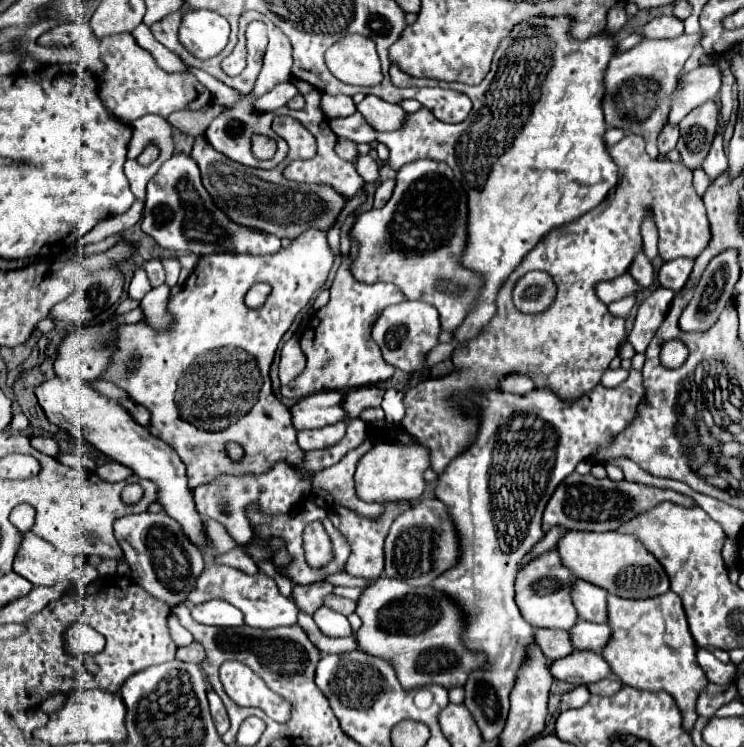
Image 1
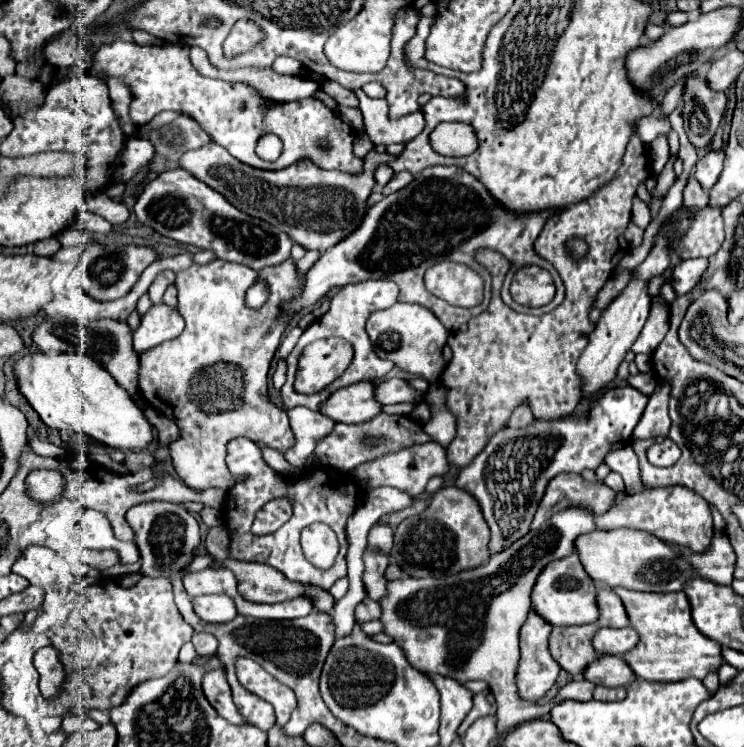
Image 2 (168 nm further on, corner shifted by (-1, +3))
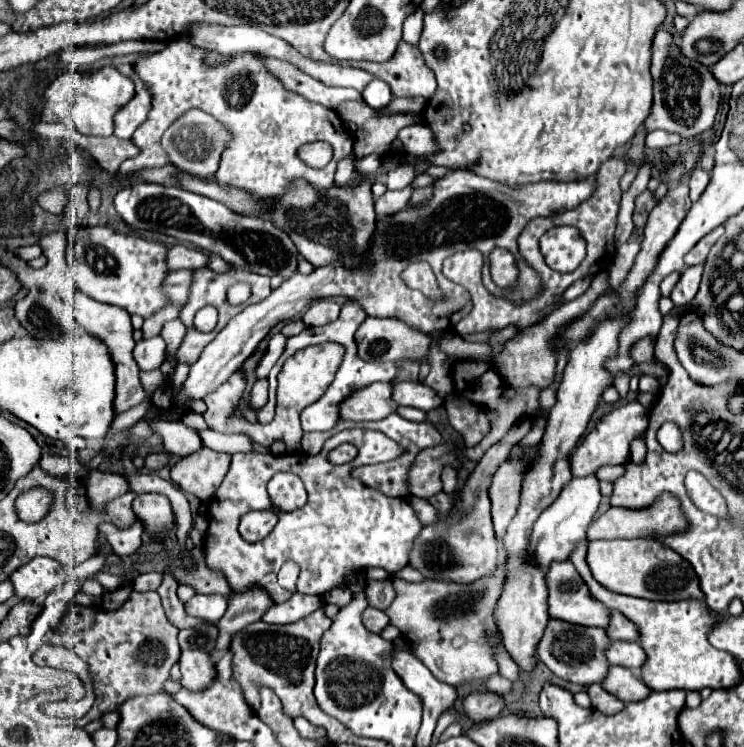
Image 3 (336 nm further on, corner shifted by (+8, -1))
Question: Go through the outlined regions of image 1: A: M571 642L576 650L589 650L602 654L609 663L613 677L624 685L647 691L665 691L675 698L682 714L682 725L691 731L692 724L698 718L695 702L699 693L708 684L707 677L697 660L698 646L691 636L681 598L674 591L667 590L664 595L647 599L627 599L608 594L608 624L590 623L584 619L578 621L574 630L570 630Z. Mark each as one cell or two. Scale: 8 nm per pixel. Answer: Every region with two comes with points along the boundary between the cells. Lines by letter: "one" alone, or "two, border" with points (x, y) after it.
A: two, border (609, 624), (611, 638), (602, 649), (602, 653)

